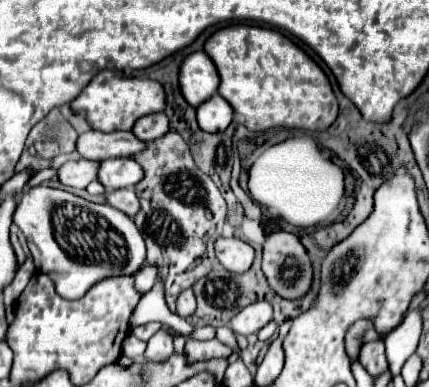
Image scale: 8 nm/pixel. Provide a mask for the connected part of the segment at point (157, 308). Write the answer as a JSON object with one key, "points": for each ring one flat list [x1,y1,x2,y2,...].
{"points":[[156,283,150,293,146,293,140,301,138,301,138,309,132,313,132,325,130,325,130,331,138,325,144,325,144,323,150,323,150,321,160,321,162,325,168,325,168,327,174,327,178,329,180,333,188,335,192,333,192,325,188,325,182,317,170,313,166,301,164,301,164,289,160,283]]}

